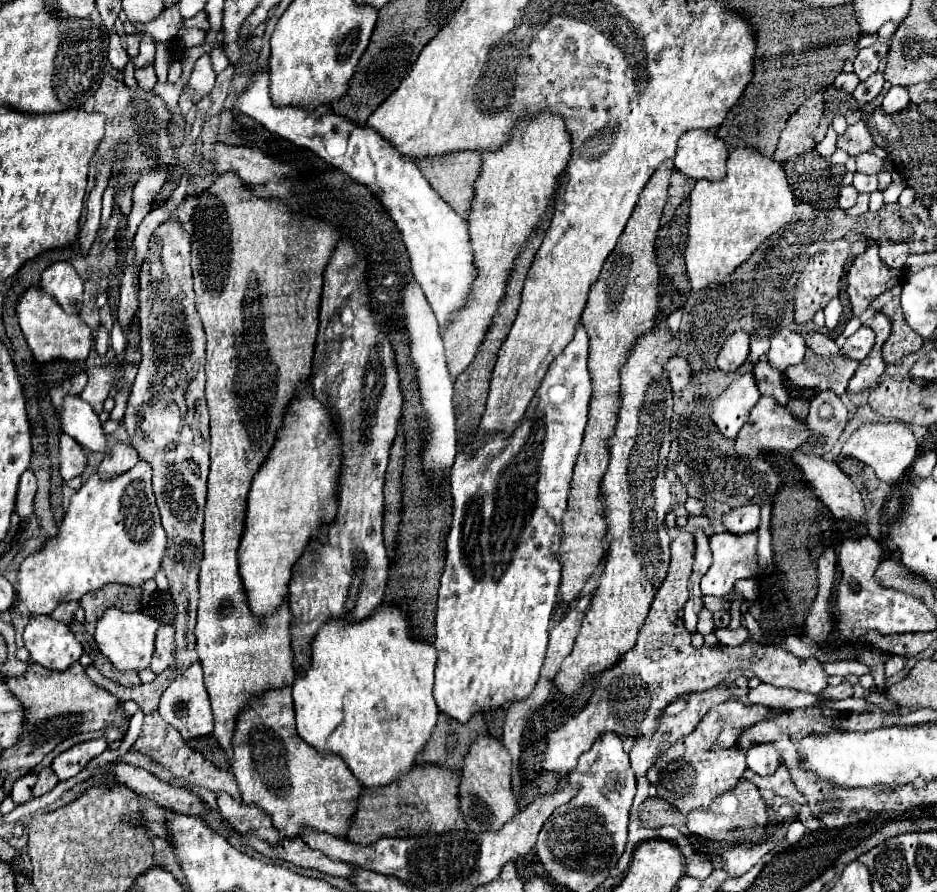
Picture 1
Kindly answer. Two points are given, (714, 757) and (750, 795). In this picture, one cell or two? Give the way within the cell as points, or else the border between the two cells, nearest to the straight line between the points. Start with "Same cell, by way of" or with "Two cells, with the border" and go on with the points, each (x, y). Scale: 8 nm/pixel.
Two cells, with the border (686, 815), (696, 810), (709, 810), (709, 807), (713, 805), (713, 801), (718, 796), (737, 789), (737, 785), (743, 779)

